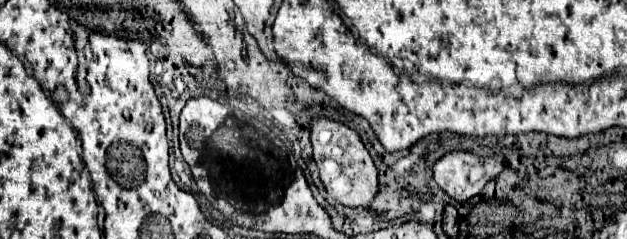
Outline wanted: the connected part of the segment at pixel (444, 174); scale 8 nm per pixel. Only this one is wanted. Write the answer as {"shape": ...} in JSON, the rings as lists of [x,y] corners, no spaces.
{"shape":[[[470,152],[444,154],[434,164],[436,184],[458,202],[466,202],[482,192],[482,188],[504,170],[504,158],[500,154],[476,156]]]}

